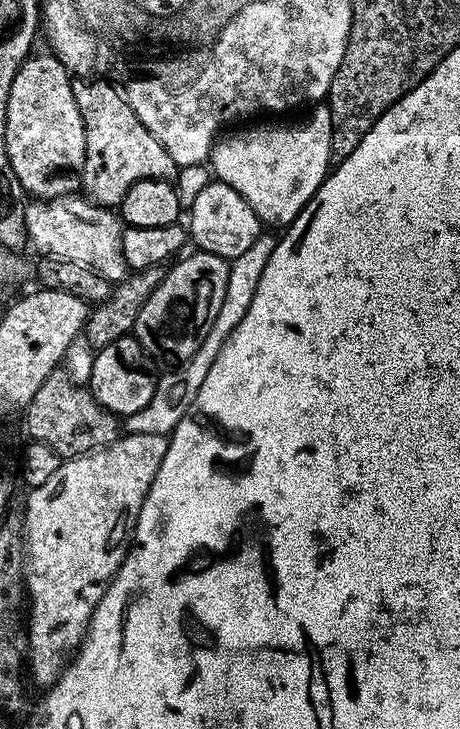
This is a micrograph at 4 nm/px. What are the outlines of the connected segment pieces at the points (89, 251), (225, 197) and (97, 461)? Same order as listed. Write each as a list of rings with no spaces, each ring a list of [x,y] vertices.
[[[80,194],[58,196],[32,202],[24,209],[28,240],[44,258],[78,262],[102,278],[119,282],[125,279],[126,265],[122,254],[122,221],[111,207],[92,203]]]
[[[219,182],[204,184],[192,200],[192,213],[186,216],[186,228],[190,240],[199,251],[218,254],[226,261],[233,261],[245,250],[250,250],[262,235],[262,221],[254,214],[252,204],[230,186]]]
[[[124,434],[107,444],[104,448],[97,448],[95,452],[87,452],[84,456],[74,456],[65,459],[55,470],[54,474],[47,479],[42,486],[31,489],[28,496],[28,509],[22,515],[22,535],[26,545],[26,564],[30,571],[26,576],[26,596],[30,601],[30,615],[26,620],[28,629],[28,664],[30,665],[30,676],[43,686],[51,686],[56,683],[61,672],[68,667],[70,661],[75,657],[82,641],[85,639],[88,624],[92,621],[94,610],[102,598],[102,594],[108,588],[108,581],[115,576],[124,560],[126,545],[130,540],[138,514],[142,510],[142,502],[158,474],[158,466],[162,466],[162,458],[166,458],[168,449],[168,436],[162,434]]]

